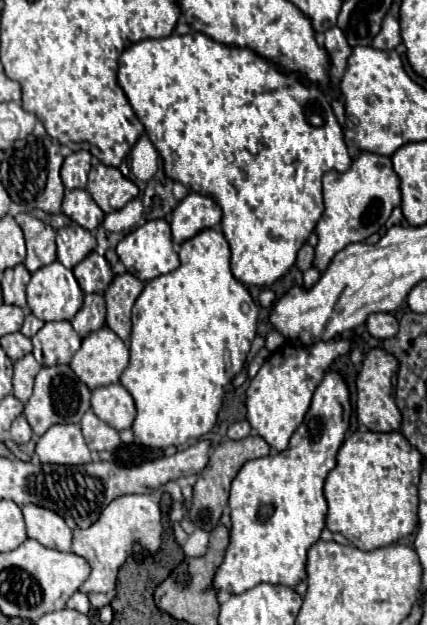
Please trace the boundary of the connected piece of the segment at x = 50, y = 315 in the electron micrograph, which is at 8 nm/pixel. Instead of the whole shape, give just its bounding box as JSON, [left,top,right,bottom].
[26,260,84,322]

